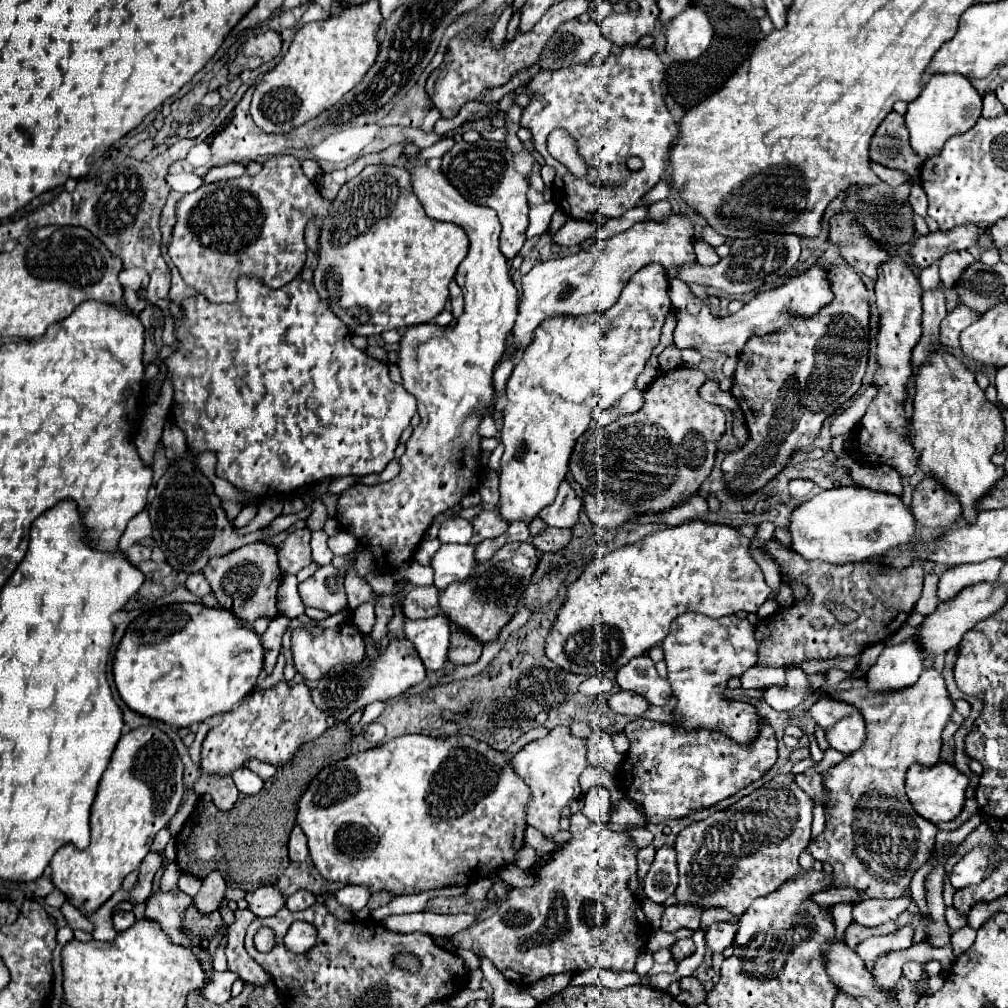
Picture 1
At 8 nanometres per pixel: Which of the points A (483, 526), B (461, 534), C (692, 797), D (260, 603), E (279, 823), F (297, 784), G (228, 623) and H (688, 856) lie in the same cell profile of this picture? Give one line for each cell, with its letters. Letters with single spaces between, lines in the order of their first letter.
A
B
C
D
E F
G
H

